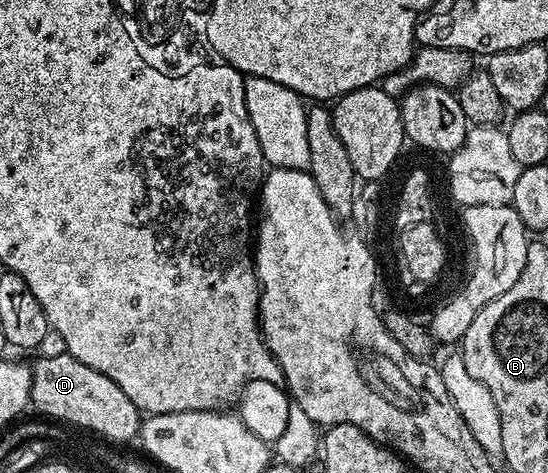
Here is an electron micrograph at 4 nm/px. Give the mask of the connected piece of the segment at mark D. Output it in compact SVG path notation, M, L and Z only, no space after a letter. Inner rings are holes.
M67 354L58 358L40 356L37 364L31 365L32 398L31 407L37 413L56 413L56 416L68 416L69 420L80 421L81 424L91 425L97 437L105 441L132 440L140 435L142 413L140 409L106 378L106 374L98 374L98 370L90 370L86 362L78 362L78 358Z

